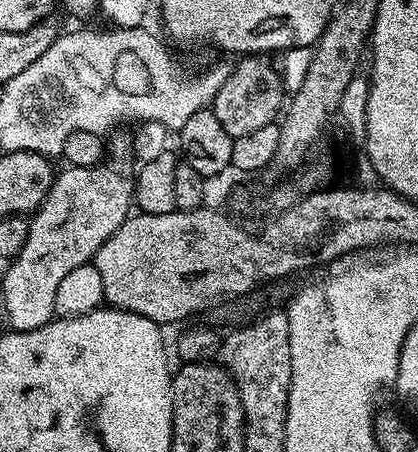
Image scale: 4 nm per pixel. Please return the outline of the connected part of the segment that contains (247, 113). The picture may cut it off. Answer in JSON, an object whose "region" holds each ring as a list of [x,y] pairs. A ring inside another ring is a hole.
{"region":[[[246,55],[239,61],[242,62],[231,68],[228,79],[224,79],[220,91],[216,91],[216,99],[212,106],[216,119],[220,119],[224,131],[228,131],[232,138],[248,135],[248,131],[256,131],[265,125],[275,124],[284,105],[284,86],[275,66],[273,69],[266,62],[269,60],[265,56]]]}

